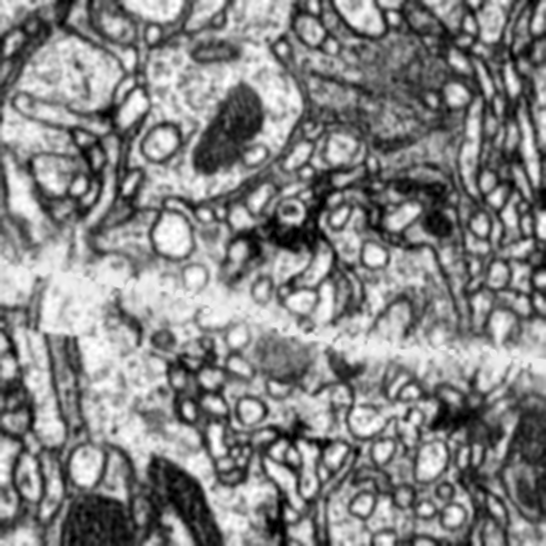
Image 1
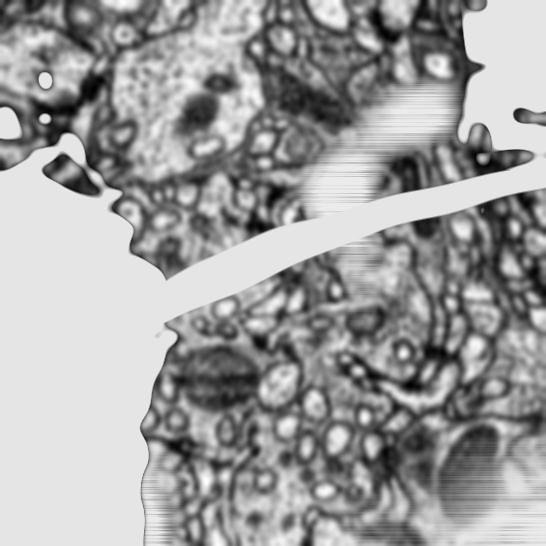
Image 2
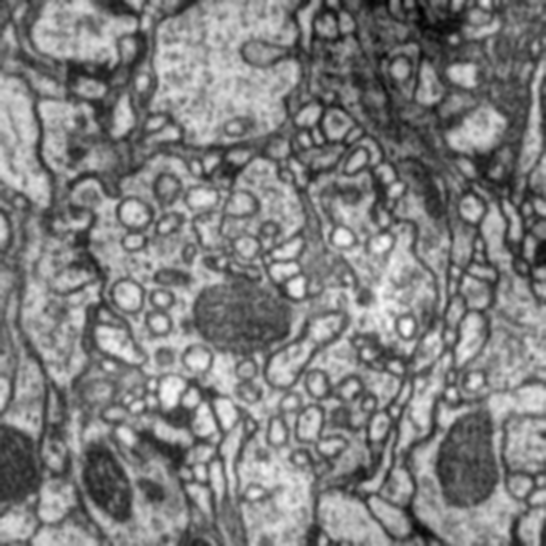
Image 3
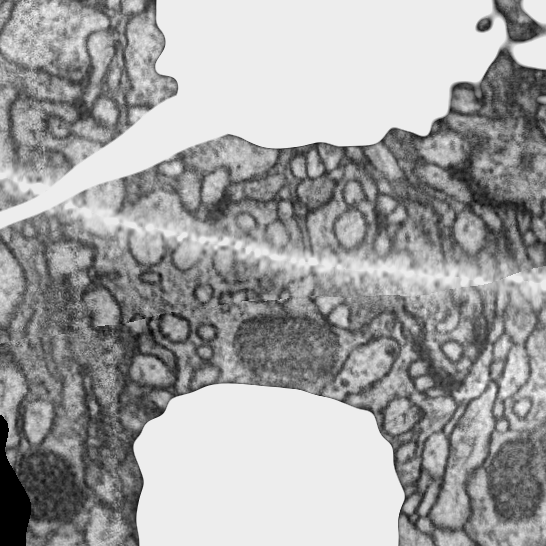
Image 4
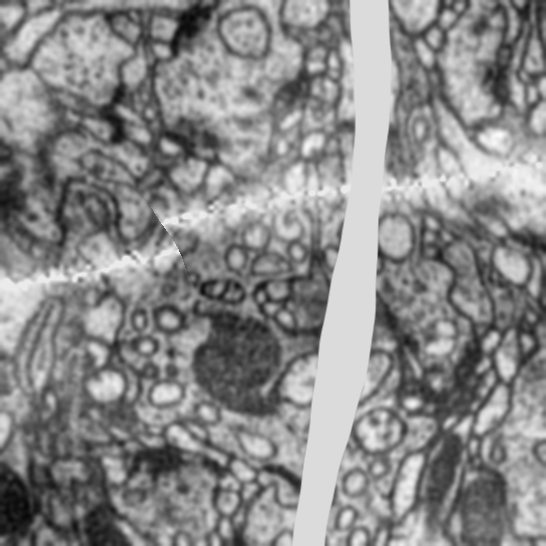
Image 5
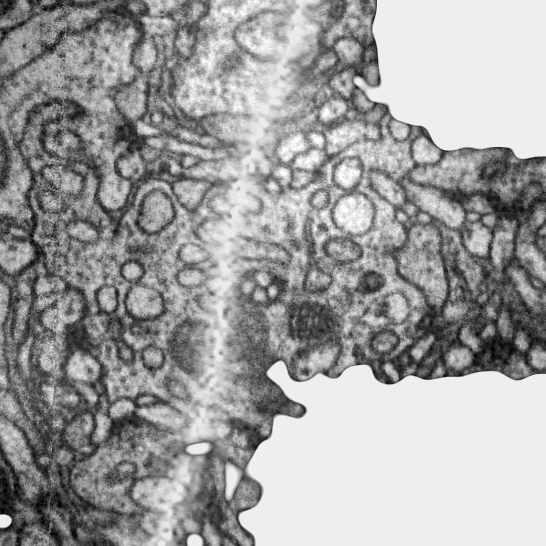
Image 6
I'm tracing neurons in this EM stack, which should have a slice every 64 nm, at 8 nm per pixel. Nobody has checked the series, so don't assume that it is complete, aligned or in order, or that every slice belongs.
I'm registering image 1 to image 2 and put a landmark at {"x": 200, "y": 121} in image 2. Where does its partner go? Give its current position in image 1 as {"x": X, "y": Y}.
{"x": 241, "y": 130}

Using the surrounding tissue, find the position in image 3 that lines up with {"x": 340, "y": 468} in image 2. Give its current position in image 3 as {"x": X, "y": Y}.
{"x": 342, "y": 446}

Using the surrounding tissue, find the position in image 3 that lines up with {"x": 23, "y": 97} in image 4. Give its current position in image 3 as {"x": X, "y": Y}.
{"x": 49, "y": 90}

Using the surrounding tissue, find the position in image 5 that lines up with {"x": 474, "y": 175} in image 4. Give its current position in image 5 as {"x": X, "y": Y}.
{"x": 516, "y": 209}

